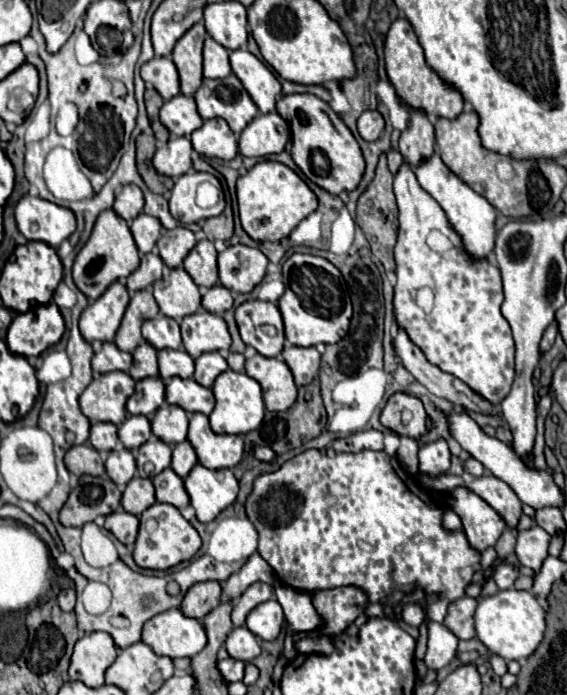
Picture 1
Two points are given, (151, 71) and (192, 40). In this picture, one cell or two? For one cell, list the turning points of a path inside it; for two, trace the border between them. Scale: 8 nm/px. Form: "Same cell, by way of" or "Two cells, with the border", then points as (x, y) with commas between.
Two cells, with the border (171, 57), (171, 59), (174, 61), (174, 64), (176, 65), (176, 68), (178, 69), (180, 93)

